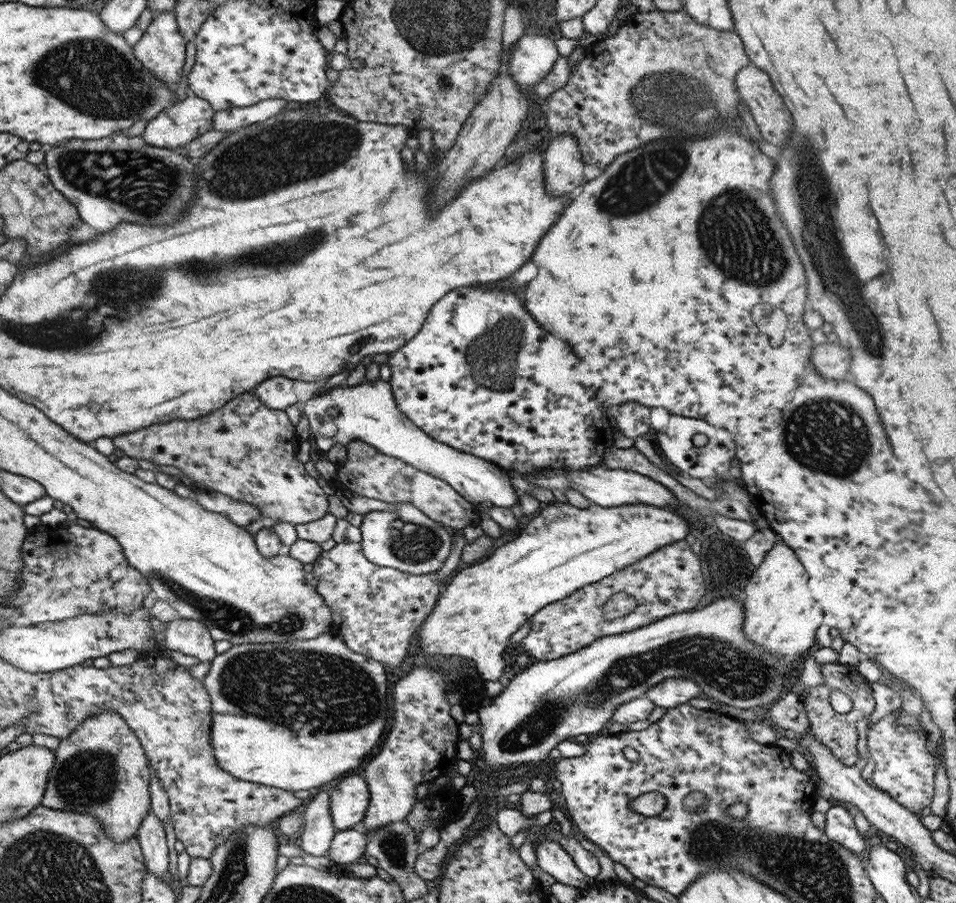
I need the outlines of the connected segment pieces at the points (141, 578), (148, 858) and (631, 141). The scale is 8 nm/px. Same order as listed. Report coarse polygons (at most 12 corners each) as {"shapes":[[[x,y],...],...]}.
{"shapes":[[[68,519],[30,527],[31,626],[129,614],[151,593],[113,535]],[[151,809],[137,839],[146,868],[158,879],[168,874],[162,822]],[[632,11],[546,98],[601,170],[742,131],[735,30]]]}

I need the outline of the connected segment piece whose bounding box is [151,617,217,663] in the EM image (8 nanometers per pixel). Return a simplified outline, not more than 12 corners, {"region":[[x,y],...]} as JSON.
{"region":[[202,621],[162,624],[166,649],[196,656],[202,663],[217,656],[215,640]]}

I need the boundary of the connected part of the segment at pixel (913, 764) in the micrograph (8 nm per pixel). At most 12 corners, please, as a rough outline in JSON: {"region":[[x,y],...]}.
{"region":[[900,707],[866,734],[869,783],[914,814],[935,795],[928,732]]}

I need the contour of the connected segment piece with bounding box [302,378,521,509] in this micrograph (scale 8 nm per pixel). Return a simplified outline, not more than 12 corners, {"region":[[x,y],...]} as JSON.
{"region":[[389,382],[312,396],[302,414],[325,453],[364,441],[446,481],[511,509],[510,473],[434,440]]}

